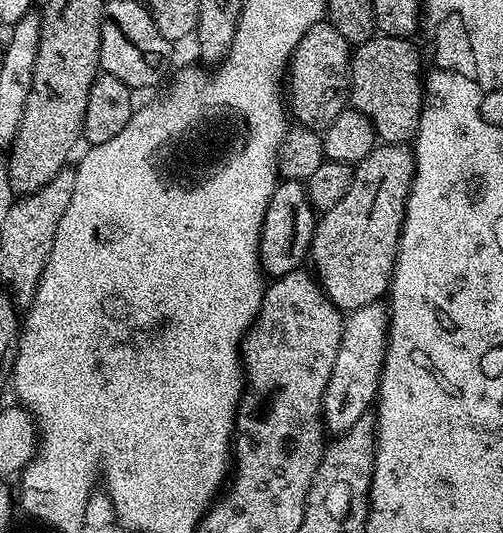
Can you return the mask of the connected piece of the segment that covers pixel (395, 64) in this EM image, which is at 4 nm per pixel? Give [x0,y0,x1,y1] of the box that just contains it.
[348,35,425,145]

